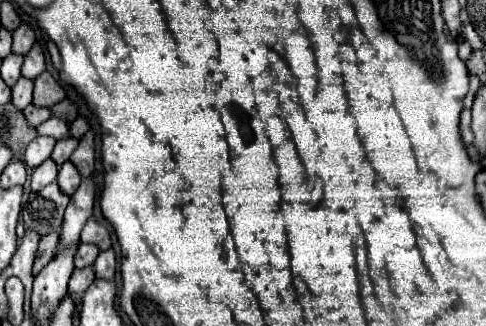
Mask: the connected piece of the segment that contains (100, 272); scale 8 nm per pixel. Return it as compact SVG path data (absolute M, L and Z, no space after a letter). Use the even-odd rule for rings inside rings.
M107 249L107 251L101 251L97 261L93 263L93 269L95 269L95 275L101 277L101 279L113 279L115 275L115 251L113 249Z

